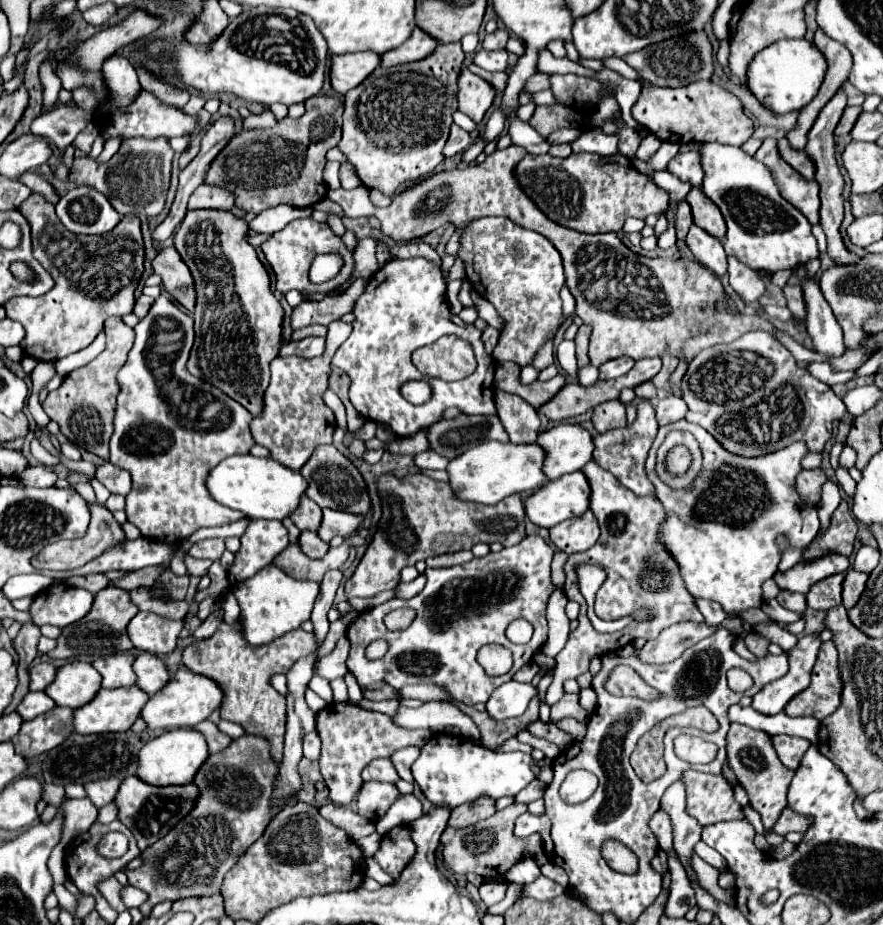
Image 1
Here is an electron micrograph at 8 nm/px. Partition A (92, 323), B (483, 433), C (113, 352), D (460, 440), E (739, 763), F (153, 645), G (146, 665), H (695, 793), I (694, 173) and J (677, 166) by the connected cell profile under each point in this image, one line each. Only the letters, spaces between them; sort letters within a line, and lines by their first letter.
A
B D
C
E
F
G
H
I J

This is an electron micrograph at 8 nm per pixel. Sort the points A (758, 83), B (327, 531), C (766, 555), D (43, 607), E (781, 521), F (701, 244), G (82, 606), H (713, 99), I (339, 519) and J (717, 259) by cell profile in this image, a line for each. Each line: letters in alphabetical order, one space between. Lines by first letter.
A
B I
C E
D G
F J
H

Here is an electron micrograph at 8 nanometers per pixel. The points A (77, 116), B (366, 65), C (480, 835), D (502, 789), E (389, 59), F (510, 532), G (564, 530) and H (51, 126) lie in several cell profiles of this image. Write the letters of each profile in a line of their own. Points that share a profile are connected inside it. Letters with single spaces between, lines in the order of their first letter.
A H
B
C
D
E
F
G

